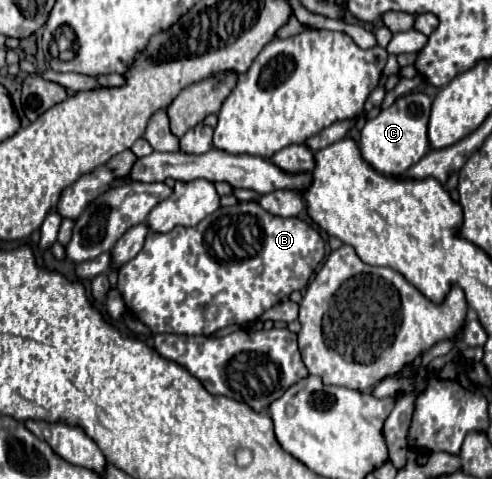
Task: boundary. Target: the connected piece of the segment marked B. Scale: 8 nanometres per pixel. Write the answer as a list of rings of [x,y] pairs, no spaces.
[[[237,202],[235,206],[229,206],[229,208],[217,208],[211,216],[207,216],[203,220],[203,230],[199,230],[197,226],[193,226],[193,228],[177,226],[177,228],[173,228],[167,234],[153,234],[153,232],[147,234],[141,252],[133,260],[129,260],[127,264],[123,264],[119,268],[117,290],[123,296],[127,310],[135,318],[139,318],[143,324],[147,324],[153,334],[169,332],[169,334],[205,334],[207,336],[207,334],[213,334],[213,332],[217,332],[221,328],[253,320],[253,318],[261,316],[265,310],[269,310],[271,306],[275,306],[277,302],[281,302],[281,298],[287,298],[293,290],[303,290],[307,286],[311,274],[315,272],[315,268],[323,260],[323,256],[325,256],[325,242],[323,242],[321,234],[313,226],[303,222],[301,218],[295,218],[295,216],[279,218],[279,216],[273,216],[267,210],[263,210],[257,202]]]

